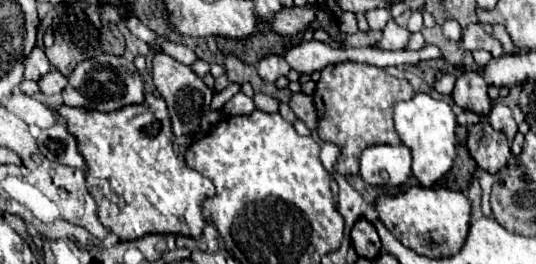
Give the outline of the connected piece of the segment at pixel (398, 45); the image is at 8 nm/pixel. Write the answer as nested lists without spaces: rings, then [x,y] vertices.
[[[390,19],[386,23],[386,27],[384,27],[382,33],[384,33],[384,37],[378,43],[378,47],[388,49],[388,51],[402,51],[404,45],[408,43],[408,37],[410,37],[410,31],[404,29],[404,27],[400,27],[400,25],[396,25],[394,19]]]

